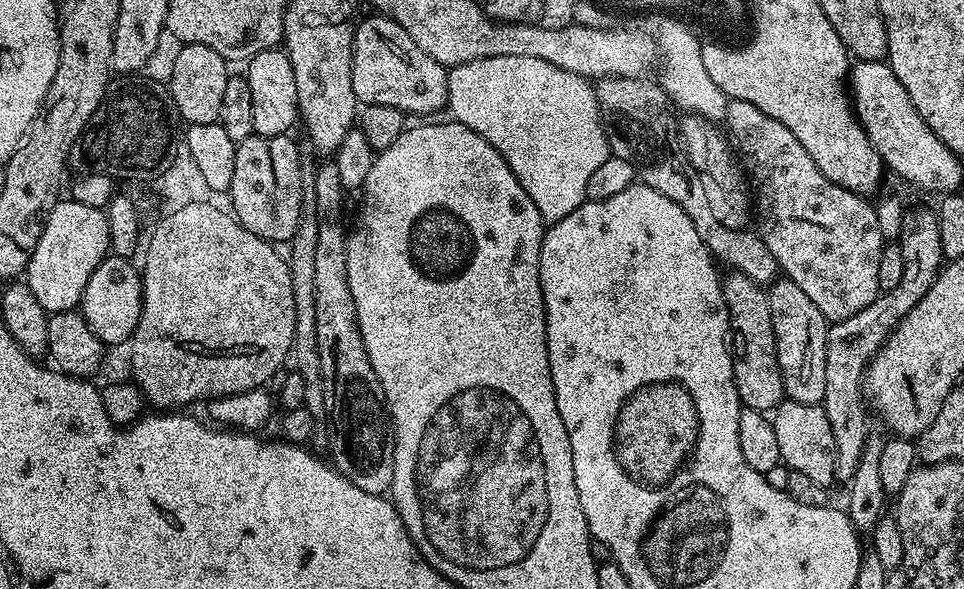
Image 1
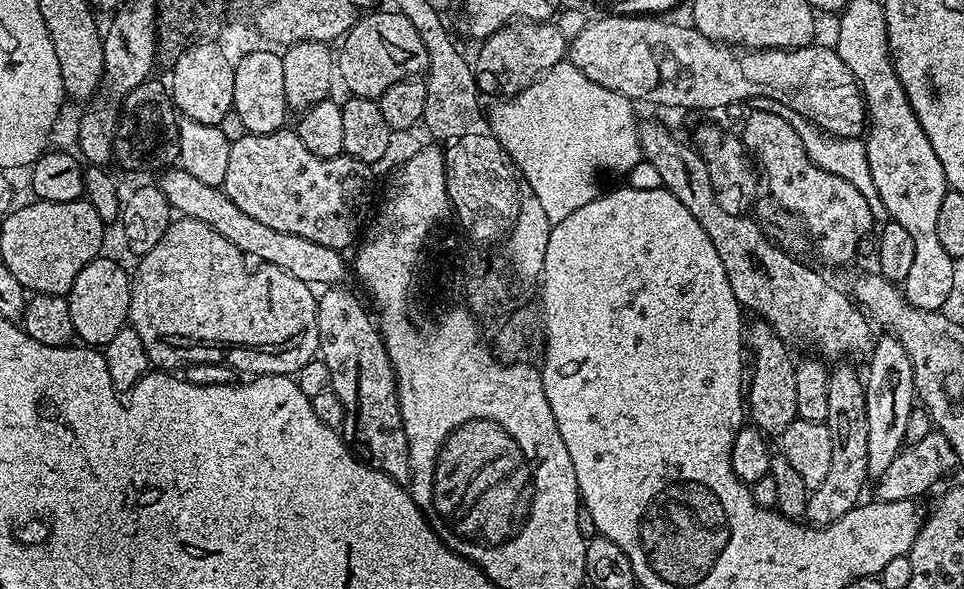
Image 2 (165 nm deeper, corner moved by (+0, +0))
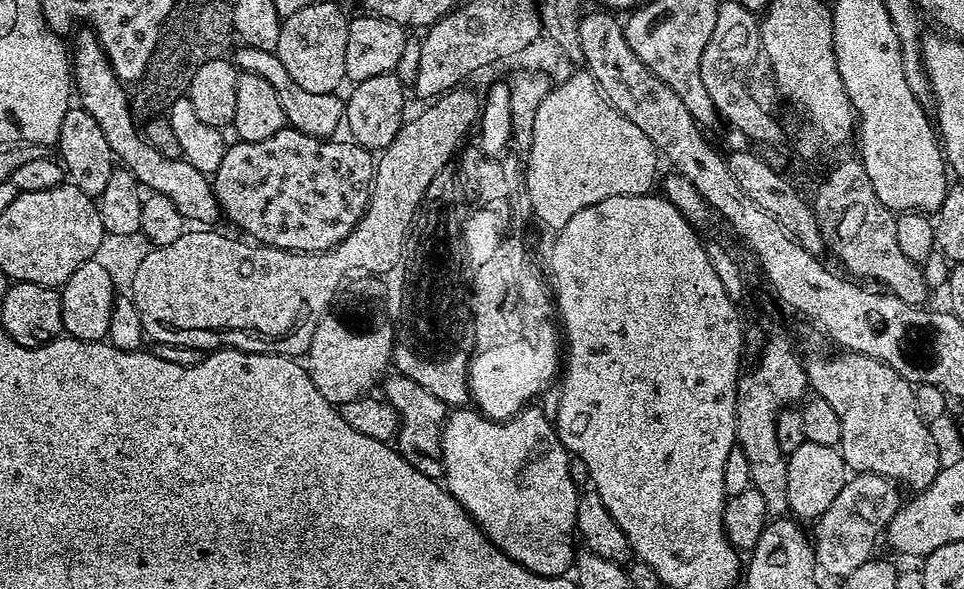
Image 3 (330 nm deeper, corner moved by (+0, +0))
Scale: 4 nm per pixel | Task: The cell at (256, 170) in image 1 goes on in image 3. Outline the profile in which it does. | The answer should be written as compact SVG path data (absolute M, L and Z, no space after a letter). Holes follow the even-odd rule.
M286 126L278 130L278 134L270 134L270 138L262 138L262 142L241 140L228 146L222 166L218 166L211 177L221 213L226 220L228 216L230 223L237 224L245 232L245 237L261 245L305 254L330 251L341 244L364 217L368 200L372 197L374 179L373 153L358 143L340 139L319 140Z

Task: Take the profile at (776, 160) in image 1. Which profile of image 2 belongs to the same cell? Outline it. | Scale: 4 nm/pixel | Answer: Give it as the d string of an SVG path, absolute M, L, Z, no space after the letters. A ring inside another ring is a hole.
M758 110L749 116L740 136L746 149L758 157L771 199L800 217L811 235L820 236L821 256L836 264L850 261L862 238L876 222L866 198L844 178L813 163L802 145L802 138L798 137L785 115Z

